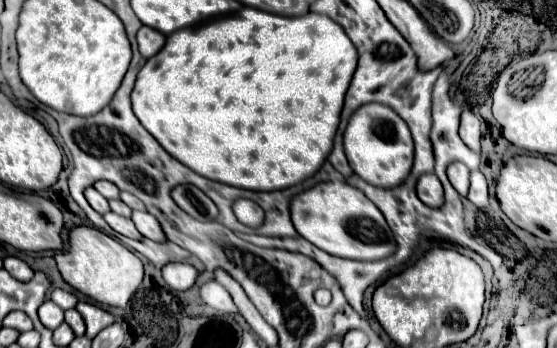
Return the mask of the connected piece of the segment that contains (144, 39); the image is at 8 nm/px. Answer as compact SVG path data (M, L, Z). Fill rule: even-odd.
M142 26L138 30L138 48L144 58L152 58L156 52L160 52L164 42L166 42L166 36L150 26Z

